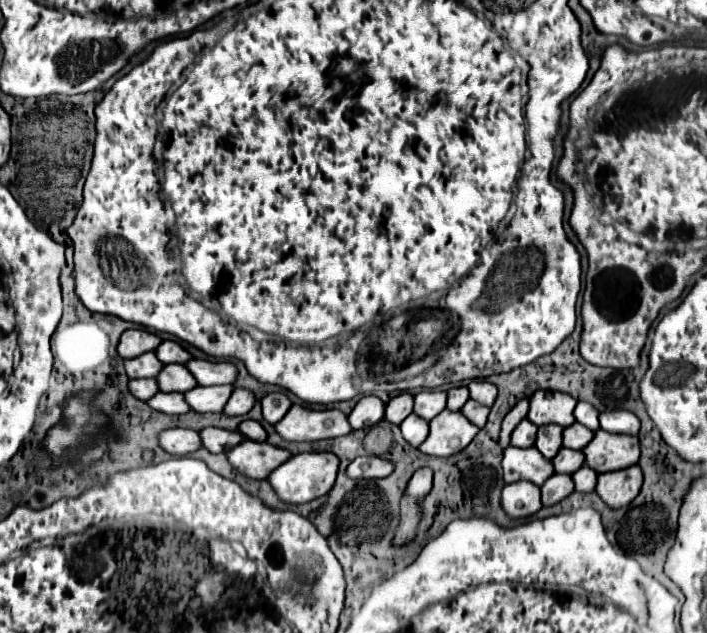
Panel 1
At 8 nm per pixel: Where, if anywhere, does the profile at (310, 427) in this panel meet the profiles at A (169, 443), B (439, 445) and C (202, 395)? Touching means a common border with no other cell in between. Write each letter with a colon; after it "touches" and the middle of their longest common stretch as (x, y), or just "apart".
A: apart
B: apart
C: apart

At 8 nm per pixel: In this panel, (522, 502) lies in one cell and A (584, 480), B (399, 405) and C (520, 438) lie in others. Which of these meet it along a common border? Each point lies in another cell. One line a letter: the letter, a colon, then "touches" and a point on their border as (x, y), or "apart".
A: apart
B: apart
C: apart

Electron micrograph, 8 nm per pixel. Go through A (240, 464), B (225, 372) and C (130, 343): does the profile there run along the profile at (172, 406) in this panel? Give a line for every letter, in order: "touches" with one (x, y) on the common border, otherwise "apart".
A: apart
B: apart
C: apart

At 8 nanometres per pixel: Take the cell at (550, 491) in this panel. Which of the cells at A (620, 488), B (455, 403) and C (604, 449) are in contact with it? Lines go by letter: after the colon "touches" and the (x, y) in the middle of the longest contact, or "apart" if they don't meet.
A: apart
B: apart
C: apart

